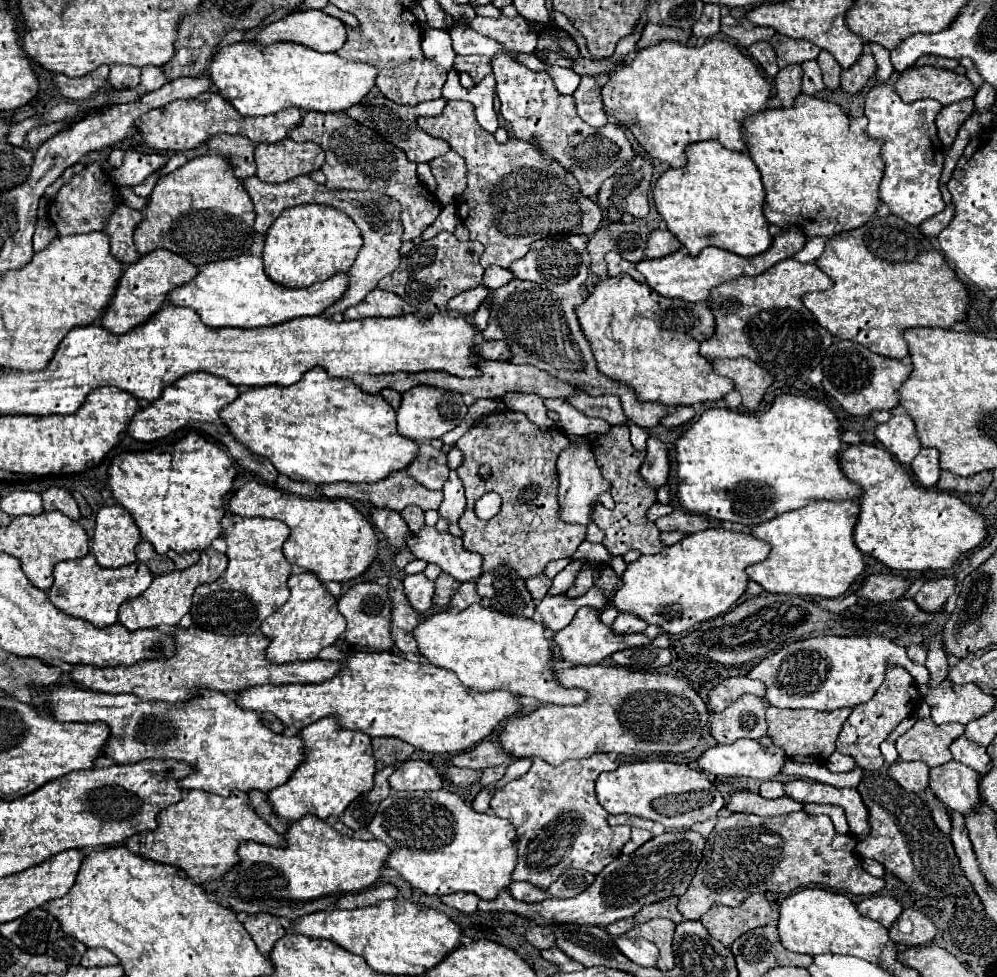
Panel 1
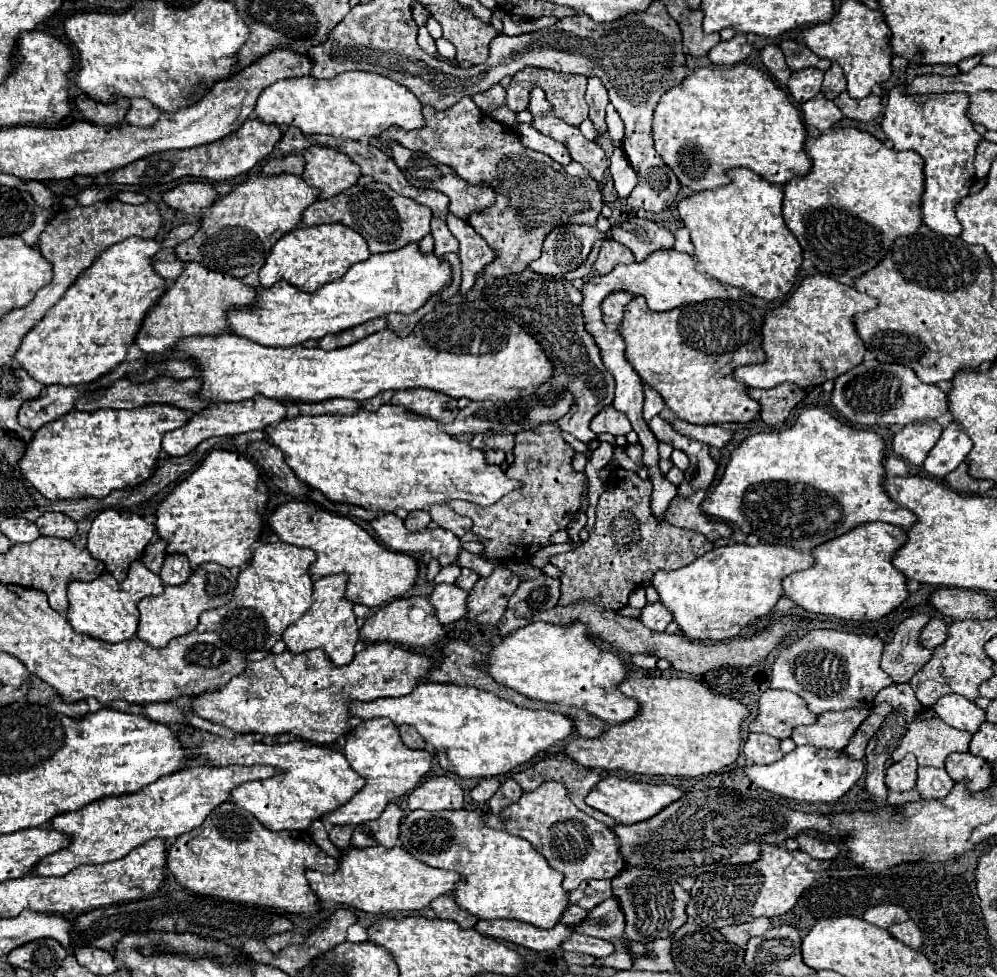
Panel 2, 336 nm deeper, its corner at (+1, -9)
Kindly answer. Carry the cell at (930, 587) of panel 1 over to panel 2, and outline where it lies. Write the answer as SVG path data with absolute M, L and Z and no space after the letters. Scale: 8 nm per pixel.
M914 614L906 618L890 644L884 646L882 654L882 670L896 682L908 682L930 658L933 650L920 646L918 638L922 628L928 624L928 614Z

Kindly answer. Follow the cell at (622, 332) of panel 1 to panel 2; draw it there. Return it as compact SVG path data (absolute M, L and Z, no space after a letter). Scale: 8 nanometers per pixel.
M636 296L628 304L628 312L624 312L620 336L626 342L628 362L634 366L646 386L658 388L660 396L676 414L676 418L690 424L728 424L750 422L760 412L760 404L748 396L746 384L734 380L734 370L740 364L762 364L766 360L766 354L762 350L762 326L764 310L752 304L748 298L706 300L668 312L652 312L646 306L646 300L642 296Z

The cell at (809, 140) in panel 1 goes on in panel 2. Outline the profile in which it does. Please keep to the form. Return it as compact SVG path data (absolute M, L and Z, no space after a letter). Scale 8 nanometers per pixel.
M834 128L828 134L822 134L820 138L808 140L806 144L806 152L810 154L814 166L808 172L806 178L796 178L794 182L788 182L784 186L784 220L786 226L790 228L790 232L798 238L802 250L804 250L804 258L812 260L814 266L824 272L824 274L832 274L832 276L848 276L848 278L860 278L862 274L866 274L868 270L872 270L892 248L894 240L900 236L912 236L918 232L918 228L922 226L922 214L920 214L920 200L922 200L922 192L924 192L924 158L918 152L896 152L886 148L878 138L874 138L868 132L856 130L856 128Z

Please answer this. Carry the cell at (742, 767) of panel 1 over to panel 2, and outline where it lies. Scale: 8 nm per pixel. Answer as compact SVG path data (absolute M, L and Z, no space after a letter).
M796 746L790 754L770 766L750 766L744 774L760 788L778 796L802 800L802 802L834 802L844 796L864 772L862 760L852 760L842 750L824 750L814 746Z

